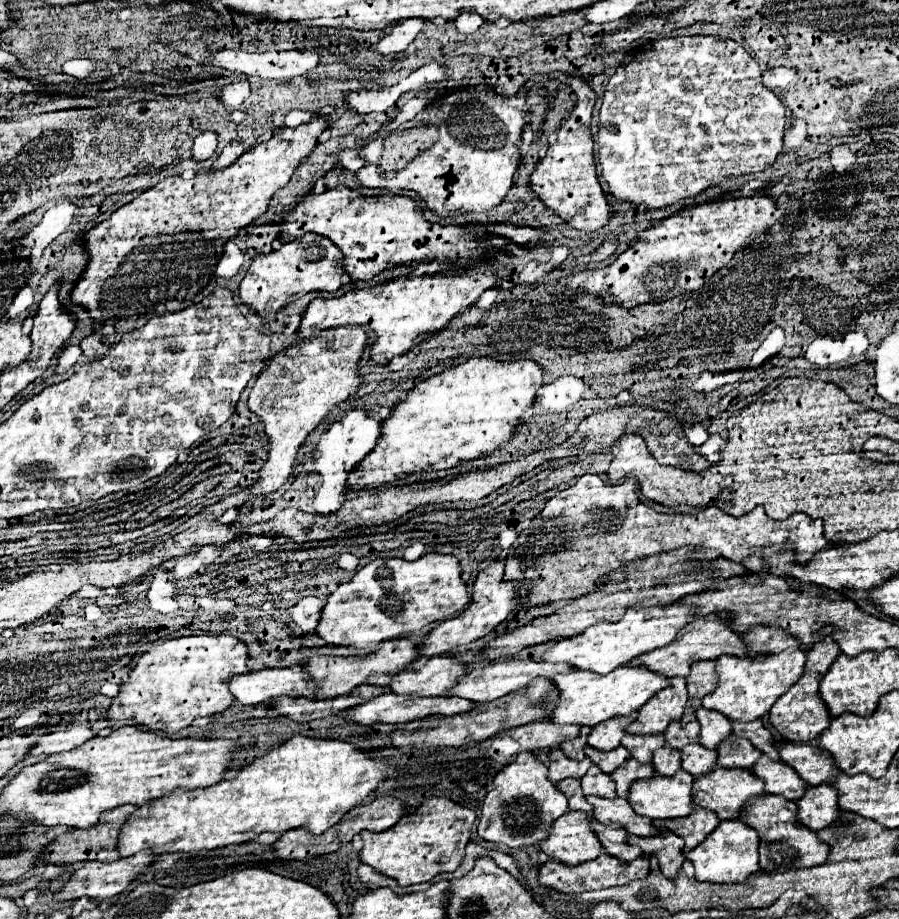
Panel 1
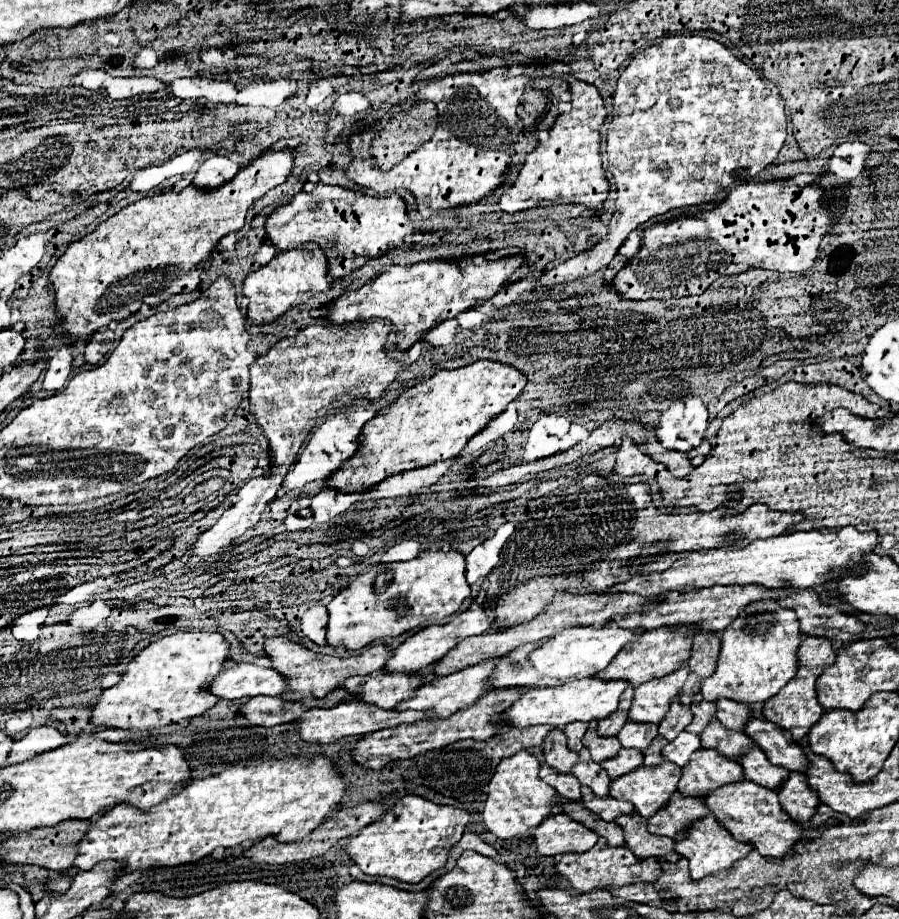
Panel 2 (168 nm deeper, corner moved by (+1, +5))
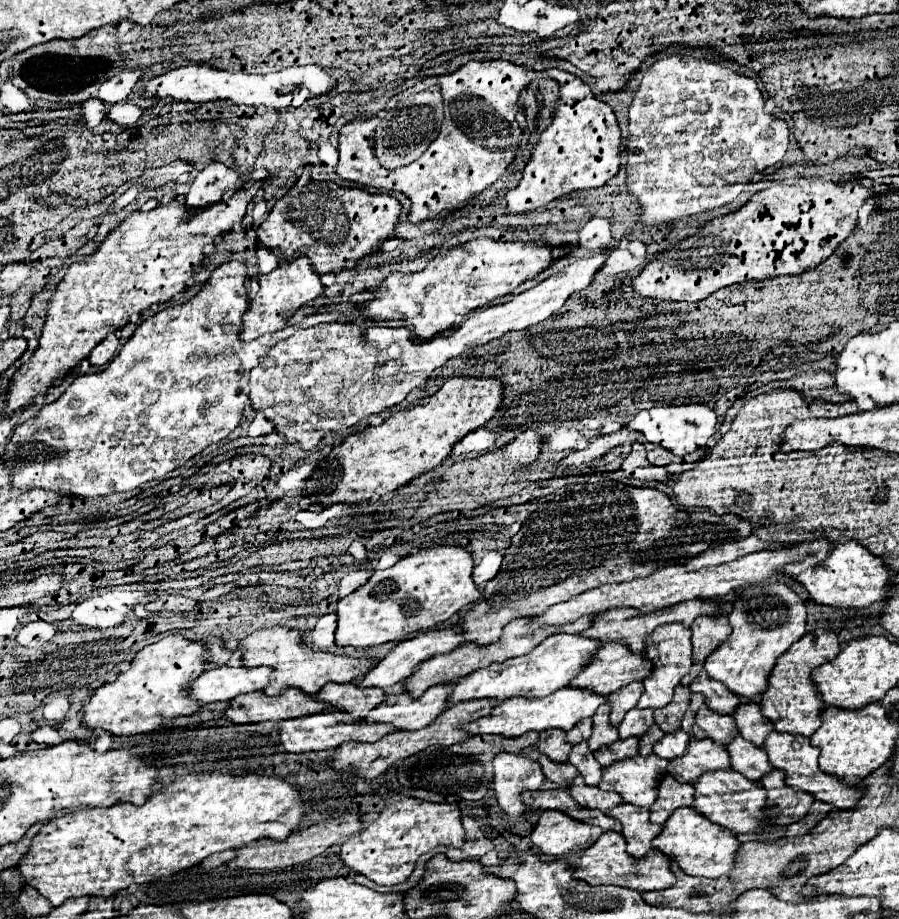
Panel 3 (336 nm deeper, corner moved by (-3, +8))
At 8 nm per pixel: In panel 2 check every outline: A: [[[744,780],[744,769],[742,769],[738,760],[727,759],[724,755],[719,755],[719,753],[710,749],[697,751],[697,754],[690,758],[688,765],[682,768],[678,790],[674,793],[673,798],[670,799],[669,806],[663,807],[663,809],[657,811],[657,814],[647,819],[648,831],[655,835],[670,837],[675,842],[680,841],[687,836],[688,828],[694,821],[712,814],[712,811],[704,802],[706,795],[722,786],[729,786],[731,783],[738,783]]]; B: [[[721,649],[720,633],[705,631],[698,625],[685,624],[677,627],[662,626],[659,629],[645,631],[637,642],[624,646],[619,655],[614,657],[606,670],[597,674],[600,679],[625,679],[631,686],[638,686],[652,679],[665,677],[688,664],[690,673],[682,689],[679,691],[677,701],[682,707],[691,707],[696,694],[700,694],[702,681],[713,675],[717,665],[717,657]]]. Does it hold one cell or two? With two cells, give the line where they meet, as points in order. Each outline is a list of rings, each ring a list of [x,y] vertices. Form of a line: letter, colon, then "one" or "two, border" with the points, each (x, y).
A: two, border (677, 792), (690, 795), (703, 798)
B: two, border (701, 628), (692, 639), (687, 663)

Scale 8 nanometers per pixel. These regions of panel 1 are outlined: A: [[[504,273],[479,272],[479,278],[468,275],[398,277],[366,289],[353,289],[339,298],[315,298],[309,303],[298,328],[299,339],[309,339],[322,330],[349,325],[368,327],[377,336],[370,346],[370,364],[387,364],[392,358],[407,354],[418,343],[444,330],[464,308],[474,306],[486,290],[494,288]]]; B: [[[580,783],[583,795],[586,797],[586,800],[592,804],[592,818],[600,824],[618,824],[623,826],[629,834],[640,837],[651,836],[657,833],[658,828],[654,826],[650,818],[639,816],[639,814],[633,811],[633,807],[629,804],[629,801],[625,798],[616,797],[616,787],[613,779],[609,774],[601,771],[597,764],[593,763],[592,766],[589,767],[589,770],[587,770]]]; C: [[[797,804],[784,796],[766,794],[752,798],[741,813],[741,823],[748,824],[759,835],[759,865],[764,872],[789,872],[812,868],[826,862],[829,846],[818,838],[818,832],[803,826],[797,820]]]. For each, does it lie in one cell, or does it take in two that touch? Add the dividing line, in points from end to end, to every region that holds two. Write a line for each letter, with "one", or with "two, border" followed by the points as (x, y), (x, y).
A: one
B: two, border (586, 797), (589, 795), (607, 798), (615, 797)
C: one

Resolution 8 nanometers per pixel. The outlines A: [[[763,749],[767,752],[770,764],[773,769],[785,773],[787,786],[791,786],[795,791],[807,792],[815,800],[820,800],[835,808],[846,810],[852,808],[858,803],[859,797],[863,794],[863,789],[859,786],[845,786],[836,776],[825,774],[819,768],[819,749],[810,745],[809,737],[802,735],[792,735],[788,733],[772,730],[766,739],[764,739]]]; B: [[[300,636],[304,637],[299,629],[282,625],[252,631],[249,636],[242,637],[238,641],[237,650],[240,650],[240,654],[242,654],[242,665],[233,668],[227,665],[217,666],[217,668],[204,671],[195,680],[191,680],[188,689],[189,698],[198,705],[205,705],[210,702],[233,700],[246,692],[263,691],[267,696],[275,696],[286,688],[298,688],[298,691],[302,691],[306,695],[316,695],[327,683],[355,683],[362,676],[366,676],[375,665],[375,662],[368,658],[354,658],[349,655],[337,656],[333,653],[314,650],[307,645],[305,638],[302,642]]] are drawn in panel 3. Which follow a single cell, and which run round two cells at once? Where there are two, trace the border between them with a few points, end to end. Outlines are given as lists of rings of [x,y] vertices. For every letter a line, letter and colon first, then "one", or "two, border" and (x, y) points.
A: one
B: two, border (241, 666), (255, 667), (262, 665), (268, 666), (273, 670), (263, 690)

